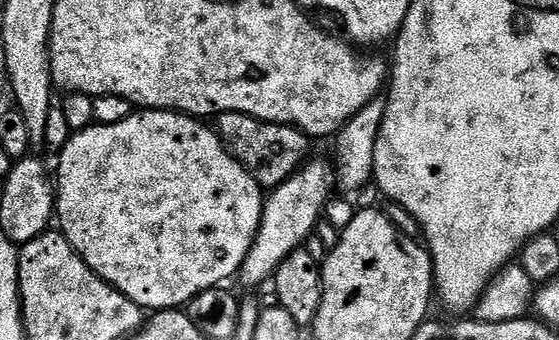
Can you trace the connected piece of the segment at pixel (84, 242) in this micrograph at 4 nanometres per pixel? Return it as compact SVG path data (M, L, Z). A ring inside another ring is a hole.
M140 109L133 112L125 120L117 124L101 126L92 124L85 130L72 133L58 151L59 182L57 178L57 226L69 240L69 244L113 288L120 290L133 304L137 304L145 312L174 310L186 307L201 292L222 287L226 278L234 279L243 267L245 256L259 231L259 221L263 215L265 201L264 187L256 178L223 146L219 135L206 121L193 118L189 114L180 114L174 110Z

